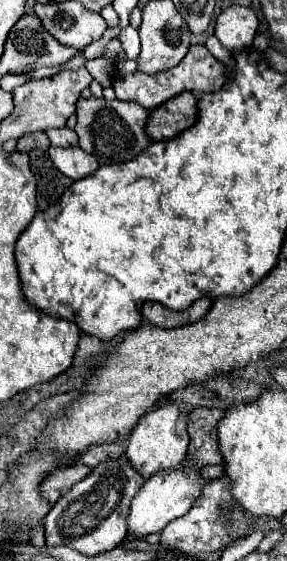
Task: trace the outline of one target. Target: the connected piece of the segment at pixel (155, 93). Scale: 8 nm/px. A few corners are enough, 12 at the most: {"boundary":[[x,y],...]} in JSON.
{"boundary":[[204,44],[154,76],[114,80],[118,100],[148,110],[176,94],[218,92],[226,70]]}

